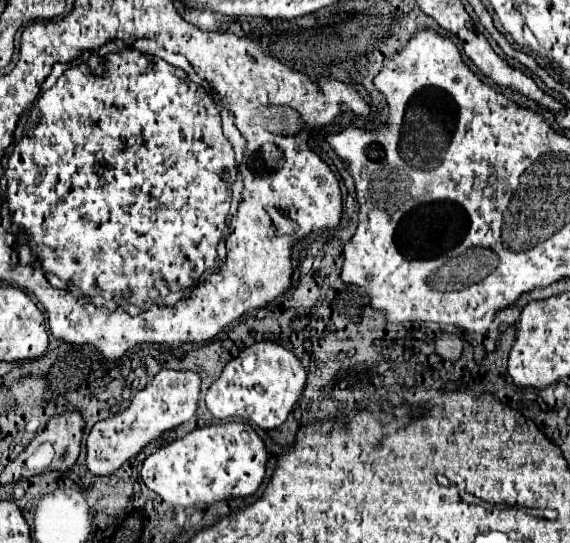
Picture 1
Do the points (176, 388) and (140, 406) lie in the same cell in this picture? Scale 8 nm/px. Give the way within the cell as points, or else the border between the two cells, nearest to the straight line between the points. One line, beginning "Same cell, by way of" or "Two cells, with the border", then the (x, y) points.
Same cell, by way of (154, 392)

